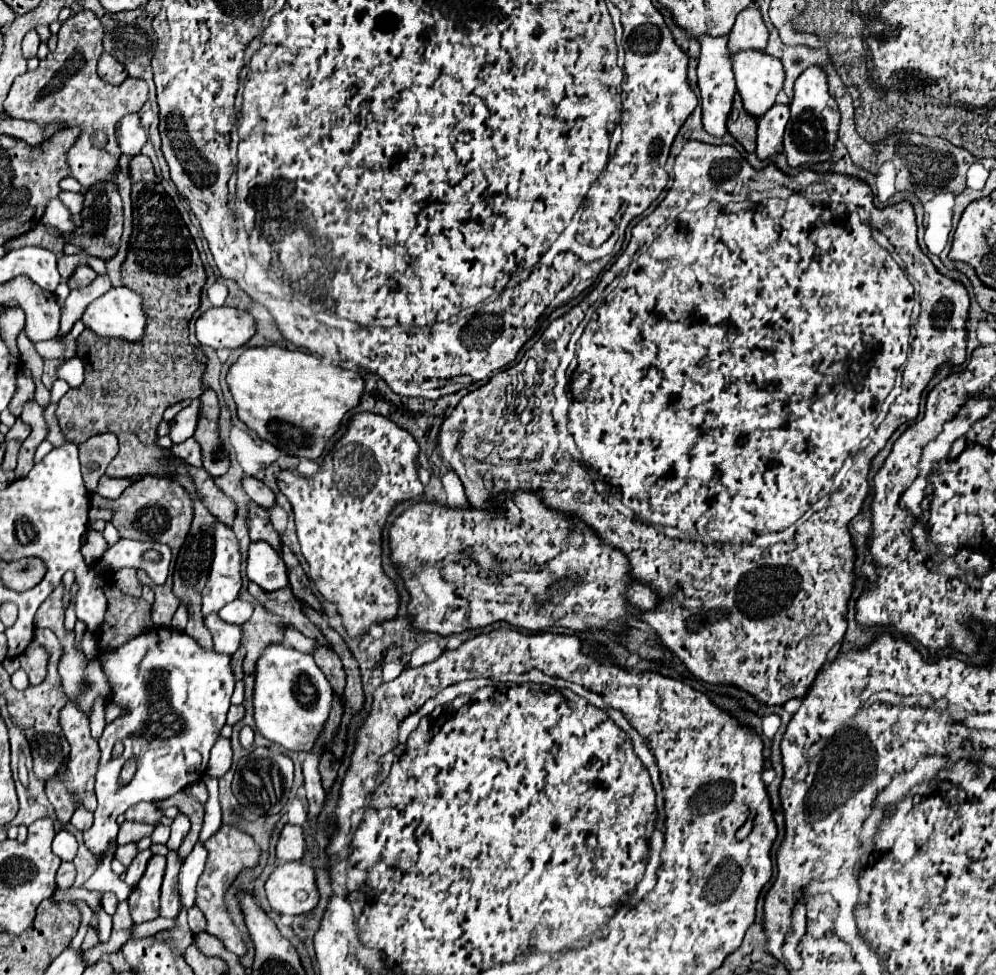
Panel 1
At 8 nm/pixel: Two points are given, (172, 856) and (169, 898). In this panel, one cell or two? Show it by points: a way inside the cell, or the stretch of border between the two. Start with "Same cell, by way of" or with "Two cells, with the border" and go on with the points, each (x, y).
Same cell, by way of (169, 877)

